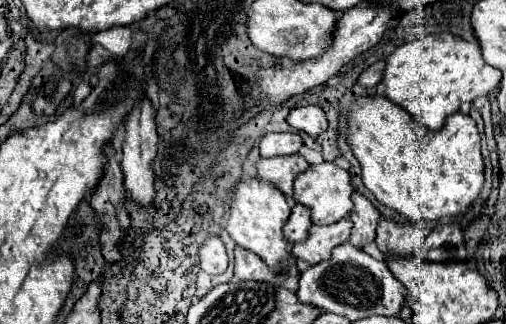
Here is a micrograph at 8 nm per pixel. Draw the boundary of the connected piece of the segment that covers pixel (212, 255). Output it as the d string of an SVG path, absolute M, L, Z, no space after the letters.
M210 237L200 249L200 267L210 275L218 275L226 271L228 255L220 237Z

